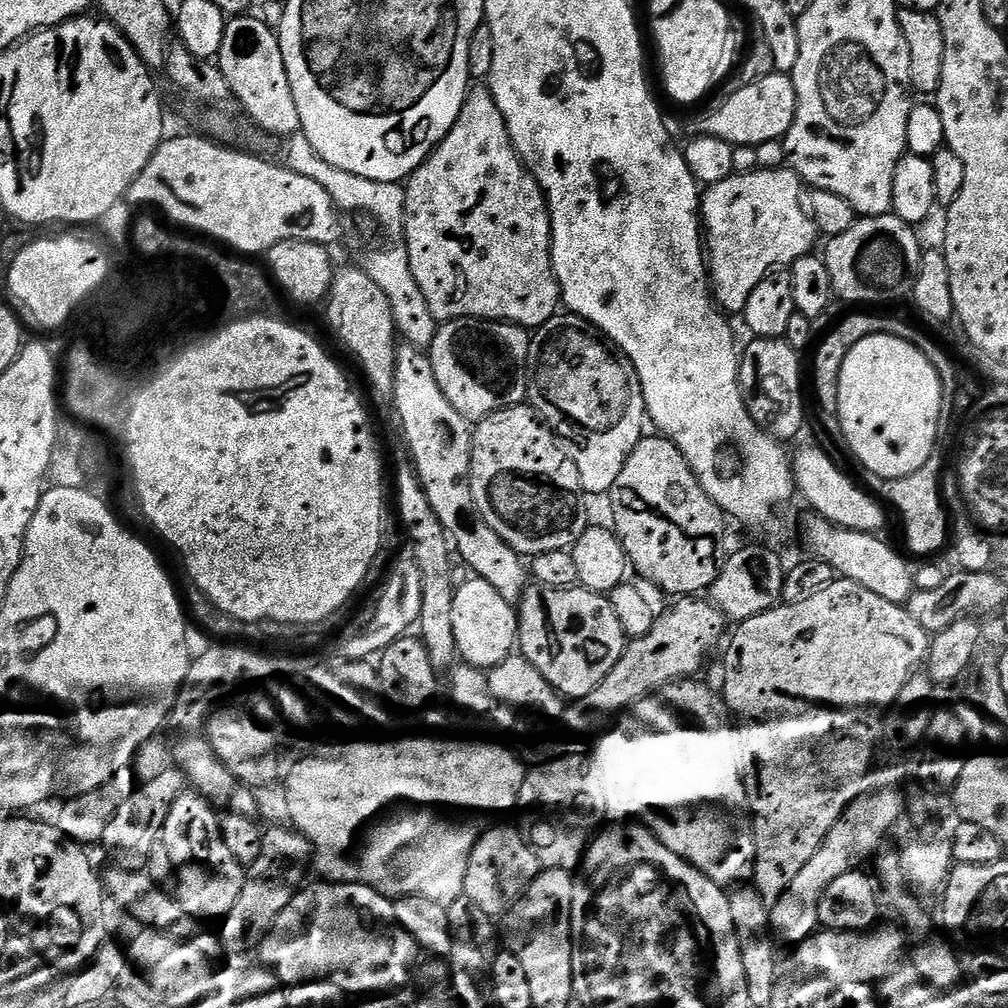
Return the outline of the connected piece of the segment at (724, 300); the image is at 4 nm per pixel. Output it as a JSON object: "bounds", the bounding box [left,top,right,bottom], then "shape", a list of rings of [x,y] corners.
{"bounds":[700,167,818,313],"shape":[[[791,167],[757,170],[737,176],[733,174],[717,184],[709,184],[703,189],[700,210],[702,232],[706,237],[706,259],[710,269],[710,283],[714,299],[725,313],[743,313],[754,286],[762,278],[773,275],[777,270],[787,269],[794,261],[809,255],[816,244],[818,229],[809,209],[800,201],[802,181]]]}

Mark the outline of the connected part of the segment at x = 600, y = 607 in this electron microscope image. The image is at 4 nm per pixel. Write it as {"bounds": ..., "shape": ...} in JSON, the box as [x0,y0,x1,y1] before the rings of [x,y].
{"bounds":[518,583,626,701],"shape":[[[529,583],[518,605],[520,618],[520,635],[518,637],[519,655],[525,656],[531,664],[554,686],[554,690],[569,701],[581,700],[614,670],[618,658],[622,658],[626,637],[622,622],[614,614],[607,595],[592,592],[589,588],[573,586],[570,588],[551,588],[545,584]]]}

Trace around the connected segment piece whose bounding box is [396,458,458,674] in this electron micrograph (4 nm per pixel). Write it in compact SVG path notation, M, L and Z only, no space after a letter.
M403 459L396 472L396 504L400 507L400 520L404 523L405 530L412 535L410 556L420 567L422 578L422 610L418 621L418 635L424 641L430 654L430 662L436 667L437 673L444 674L458 660L454 642L454 598L458 587L458 580L452 577L454 556L442 522L438 522L438 514L434 514L415 468L409 459Z

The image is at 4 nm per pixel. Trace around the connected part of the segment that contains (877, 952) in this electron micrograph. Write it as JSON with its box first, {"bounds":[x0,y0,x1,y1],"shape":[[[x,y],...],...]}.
{"bounds":[791,923,906,986],"shape":[[[895,923],[882,924],[863,932],[817,930],[810,938],[806,938],[791,949],[792,964],[804,978],[823,978],[837,986],[844,986],[843,984],[875,986],[881,980],[901,971],[903,964],[900,963],[903,960],[905,963],[906,960],[905,933]]]}

